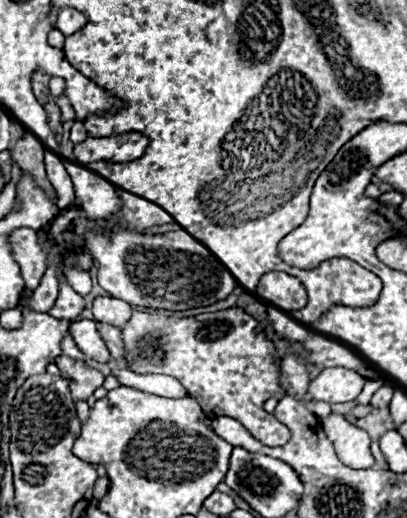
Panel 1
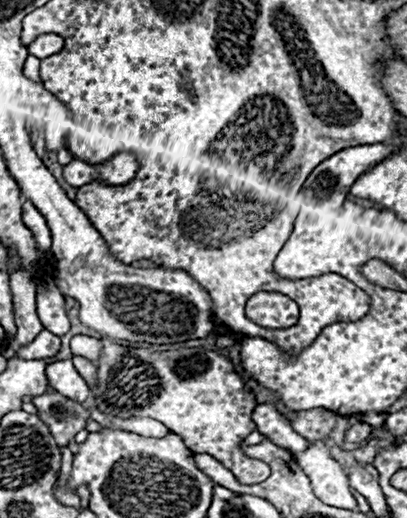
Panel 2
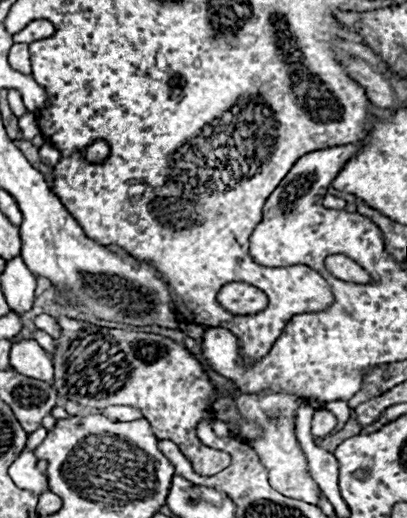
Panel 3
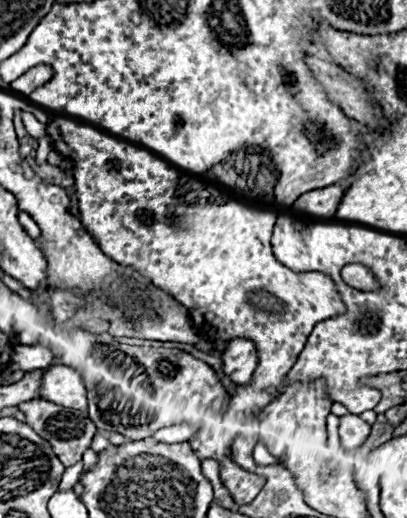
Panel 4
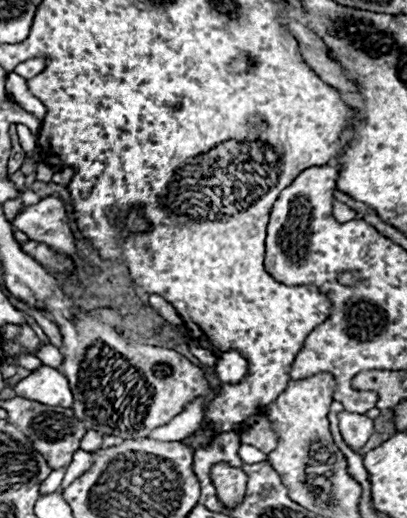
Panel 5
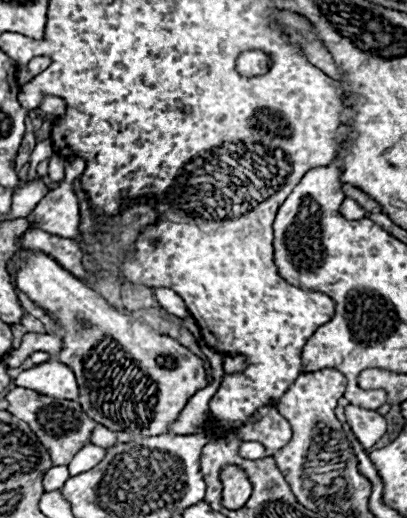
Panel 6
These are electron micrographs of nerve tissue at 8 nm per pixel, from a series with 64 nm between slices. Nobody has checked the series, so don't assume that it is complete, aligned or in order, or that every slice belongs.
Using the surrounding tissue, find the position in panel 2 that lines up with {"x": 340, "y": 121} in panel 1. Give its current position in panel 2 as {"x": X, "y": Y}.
{"x": 315, "y": 140}

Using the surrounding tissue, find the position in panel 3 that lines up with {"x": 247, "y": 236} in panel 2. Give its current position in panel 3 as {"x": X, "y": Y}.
{"x": 218, "y": 224}

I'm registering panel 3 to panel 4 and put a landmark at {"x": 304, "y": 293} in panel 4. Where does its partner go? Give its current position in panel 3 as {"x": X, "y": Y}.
{"x": 282, "y": 288}

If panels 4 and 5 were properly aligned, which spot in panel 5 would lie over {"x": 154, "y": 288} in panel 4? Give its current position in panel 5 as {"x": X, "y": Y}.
{"x": 151, "y": 291}

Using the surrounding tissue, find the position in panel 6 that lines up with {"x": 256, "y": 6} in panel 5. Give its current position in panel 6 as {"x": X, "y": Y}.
{"x": 271, "y": 2}

